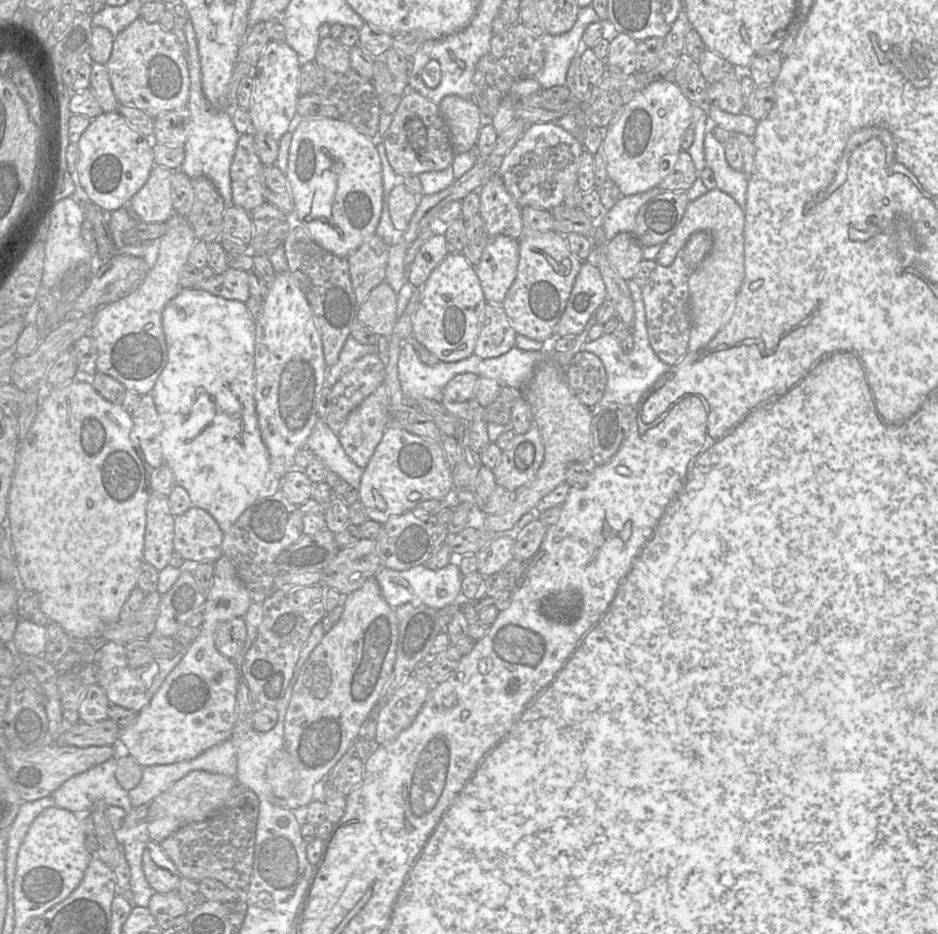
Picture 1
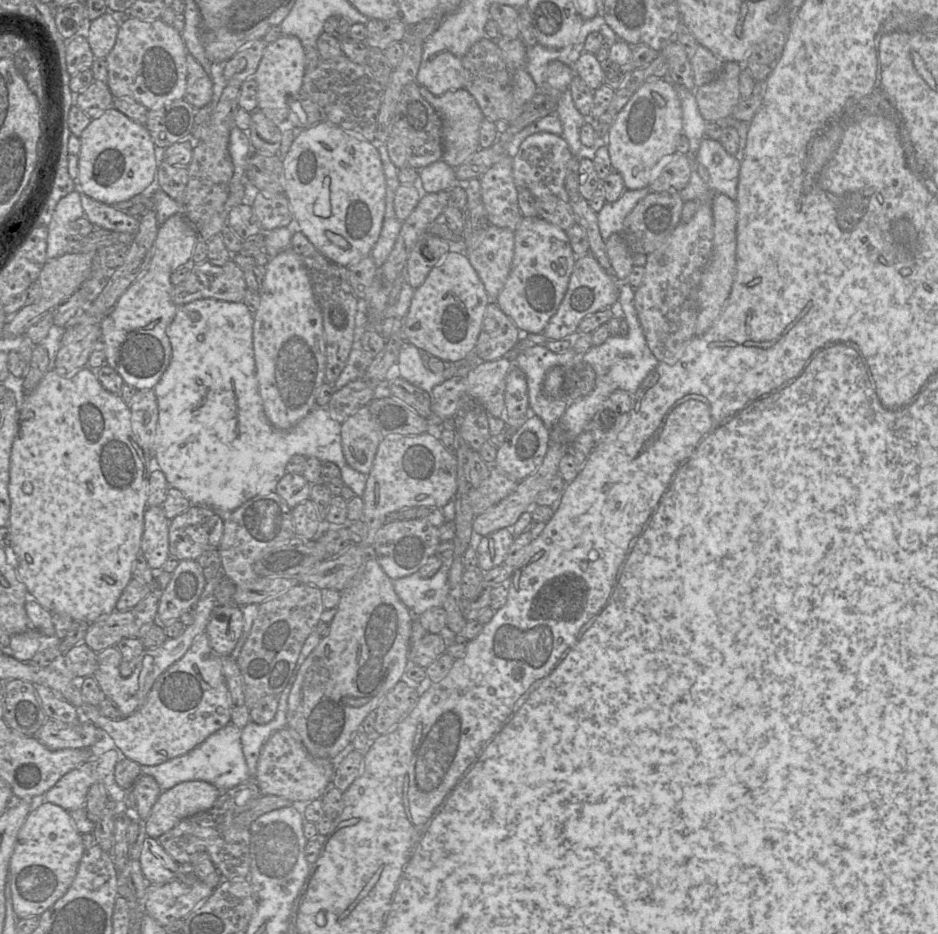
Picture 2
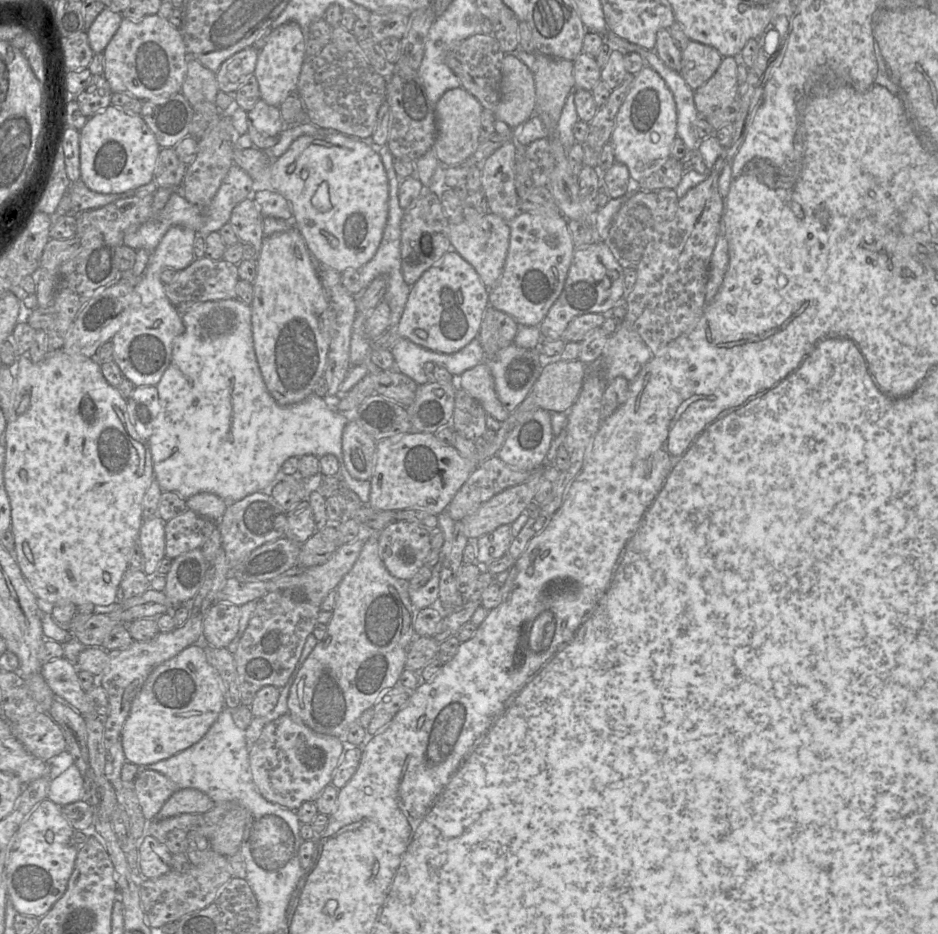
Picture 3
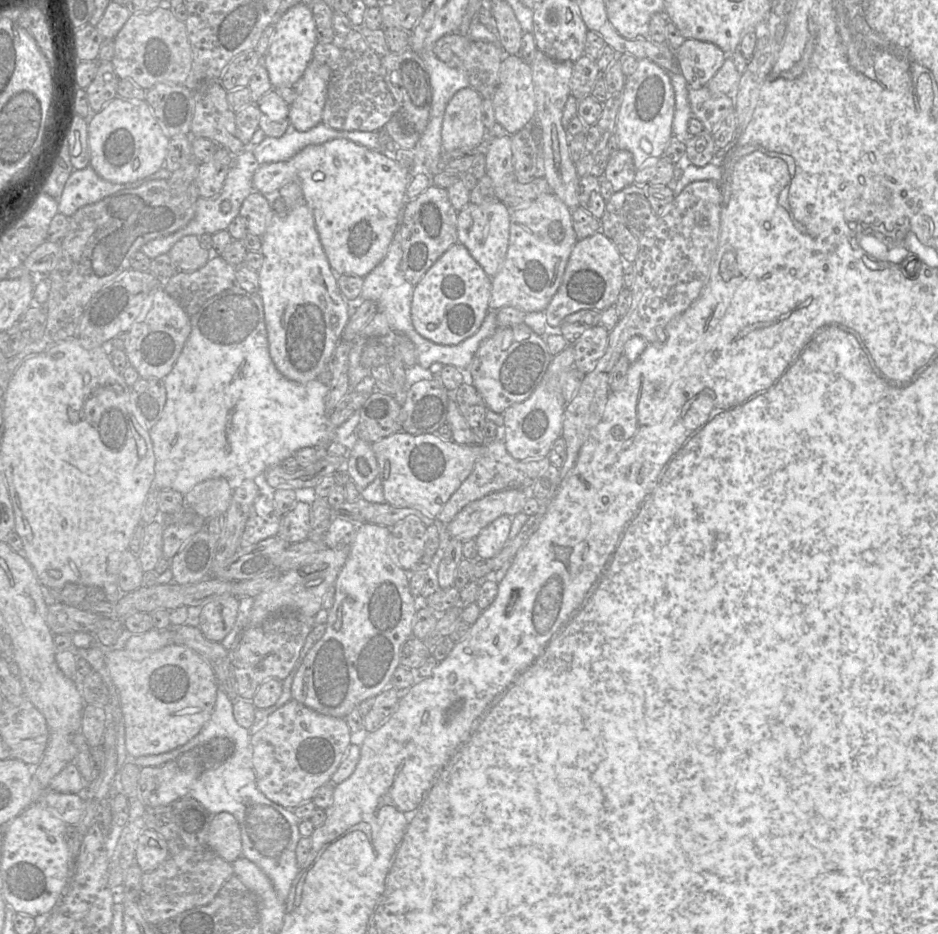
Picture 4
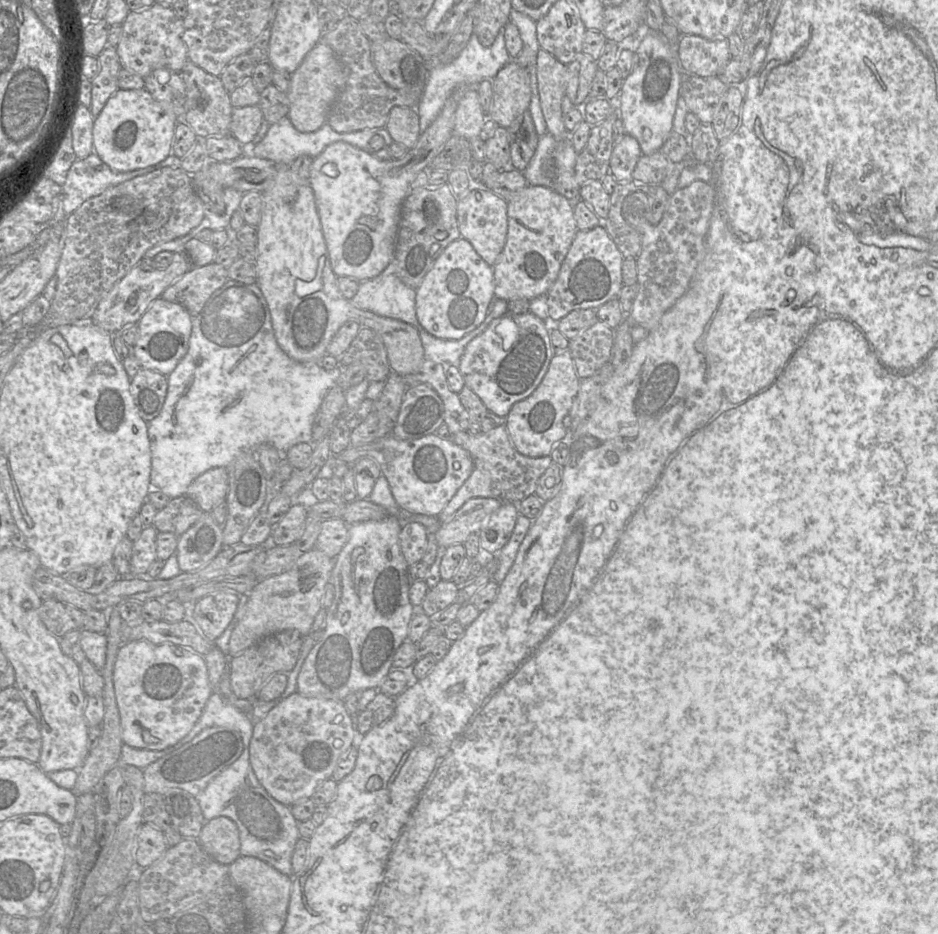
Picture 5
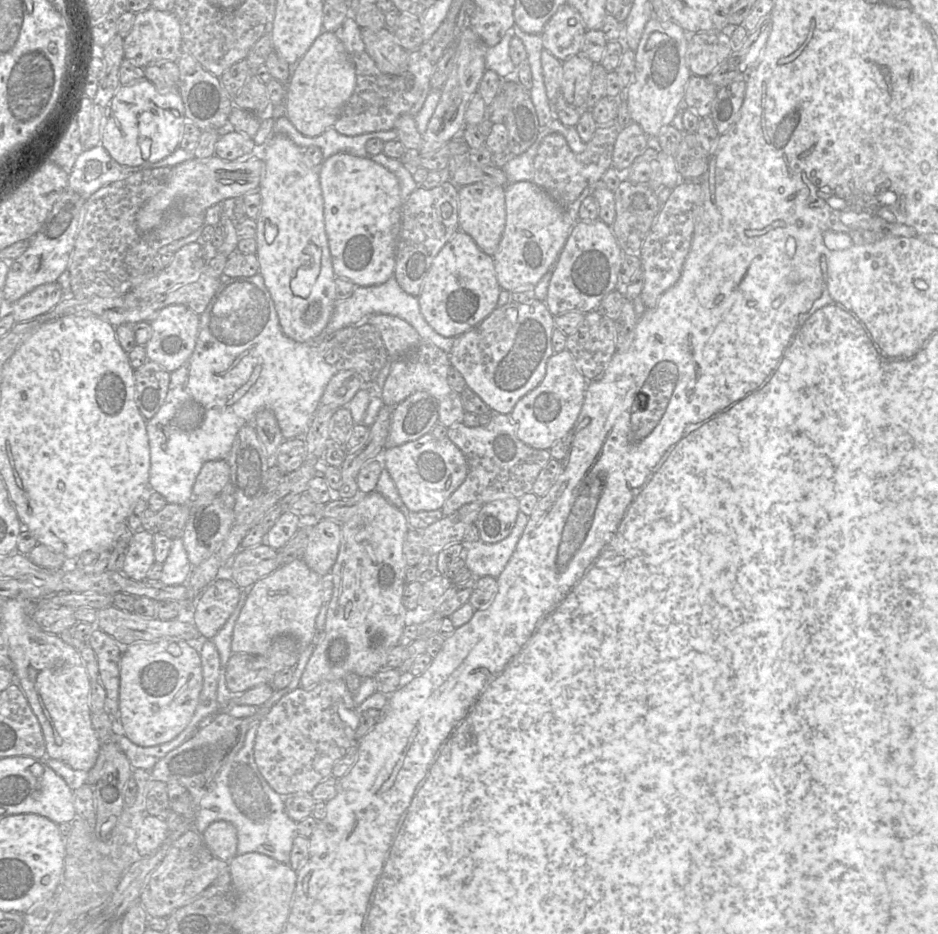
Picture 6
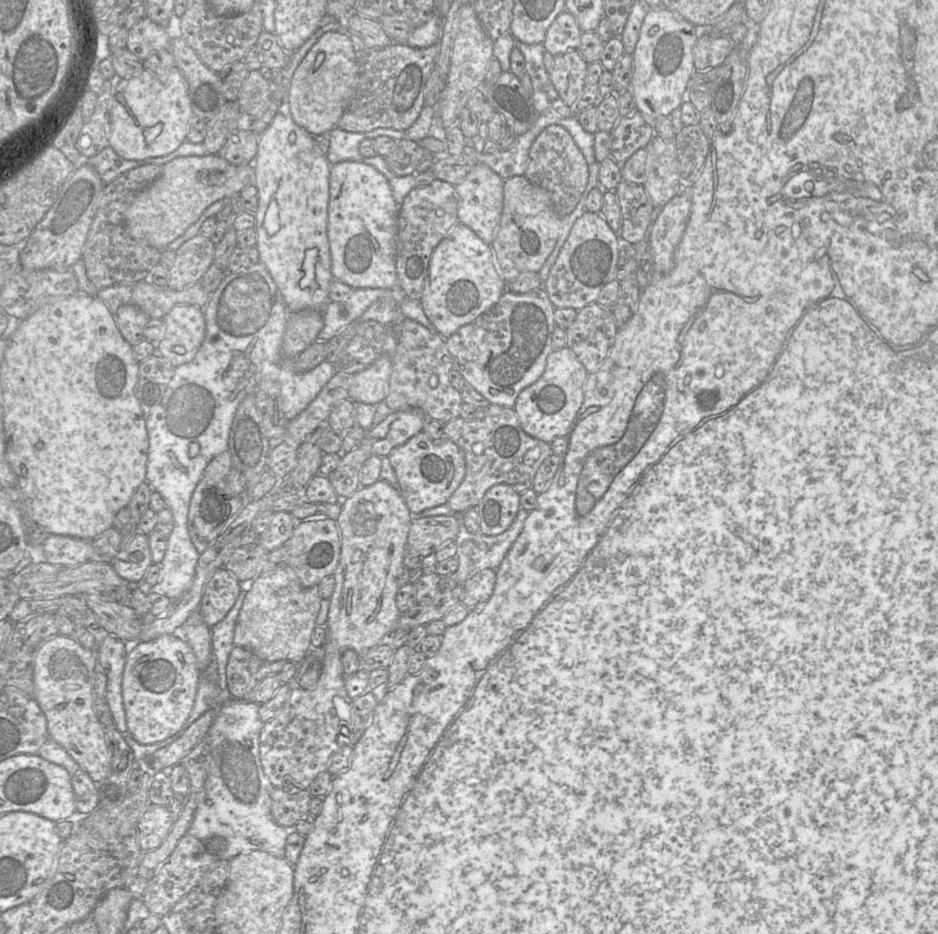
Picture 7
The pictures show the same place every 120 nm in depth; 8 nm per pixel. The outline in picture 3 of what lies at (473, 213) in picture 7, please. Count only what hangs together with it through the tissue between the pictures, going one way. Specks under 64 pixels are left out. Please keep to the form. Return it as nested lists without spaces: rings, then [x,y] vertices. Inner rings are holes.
[[[489,212],[475,221],[464,220],[459,224],[450,224],[451,249],[459,253],[474,267],[488,289],[498,282],[504,269],[510,241],[509,223],[500,216]]]

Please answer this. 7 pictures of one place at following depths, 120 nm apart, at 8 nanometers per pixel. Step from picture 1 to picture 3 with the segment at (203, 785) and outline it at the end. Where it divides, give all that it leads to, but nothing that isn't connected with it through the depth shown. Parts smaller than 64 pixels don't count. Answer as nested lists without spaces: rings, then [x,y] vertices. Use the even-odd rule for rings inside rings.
[[[178,789],[163,804],[156,819],[161,820],[183,813],[204,813],[210,810],[214,804],[207,794],[198,789]]]

